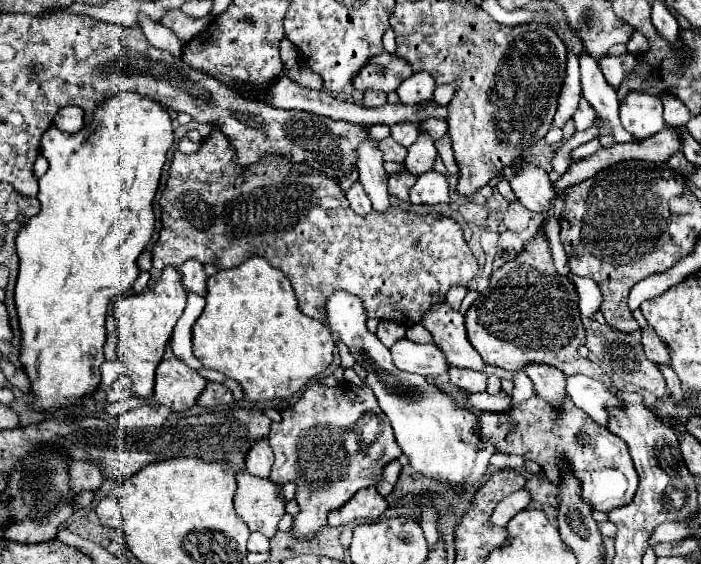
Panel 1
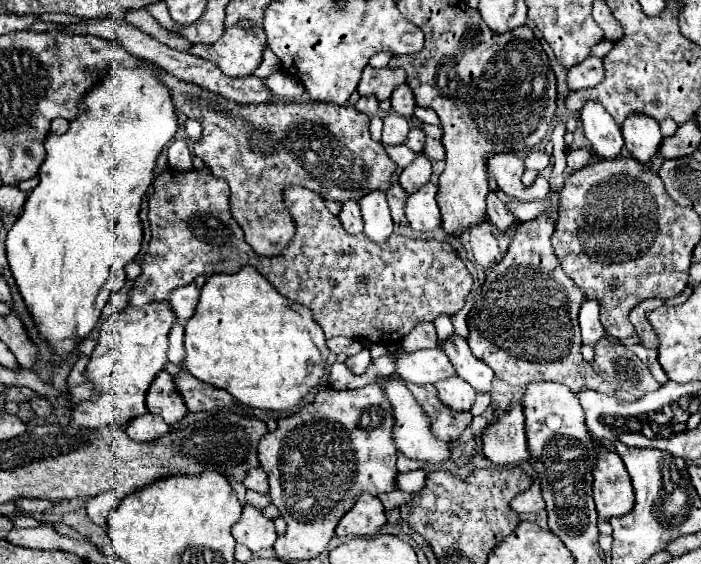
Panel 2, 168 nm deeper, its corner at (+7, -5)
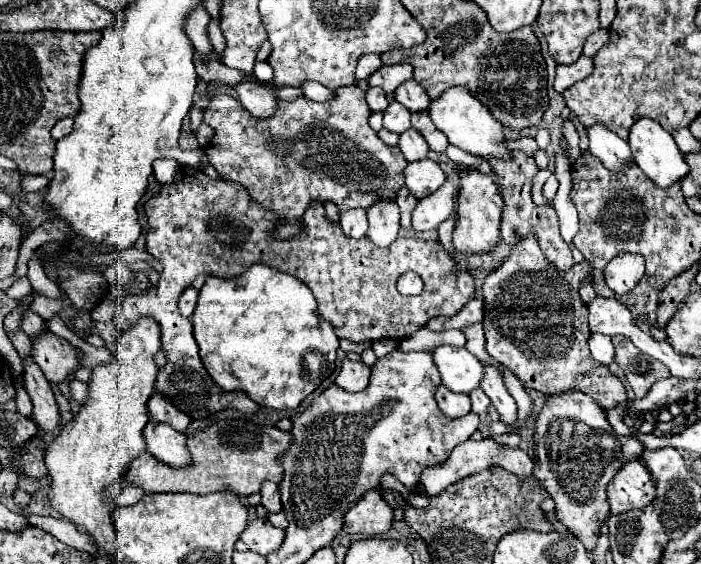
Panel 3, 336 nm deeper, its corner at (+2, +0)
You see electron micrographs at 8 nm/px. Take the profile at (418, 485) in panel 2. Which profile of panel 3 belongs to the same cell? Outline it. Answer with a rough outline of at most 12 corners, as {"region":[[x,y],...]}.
{"region":[[467,439],[443,465],[427,467],[429,497],[499,465],[519,479],[533,475],[523,449]]}

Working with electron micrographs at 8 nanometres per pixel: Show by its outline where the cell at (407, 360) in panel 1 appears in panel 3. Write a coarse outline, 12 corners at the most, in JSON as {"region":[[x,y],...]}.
{"region":[[467,349],[433,351],[443,385],[471,393],[483,379],[483,363]]}

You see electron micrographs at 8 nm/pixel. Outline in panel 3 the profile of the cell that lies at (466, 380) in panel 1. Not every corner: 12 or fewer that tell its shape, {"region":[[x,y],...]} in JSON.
{"region":[[445,385],[435,393],[445,417],[457,419],[471,411],[467,395],[451,393]]}

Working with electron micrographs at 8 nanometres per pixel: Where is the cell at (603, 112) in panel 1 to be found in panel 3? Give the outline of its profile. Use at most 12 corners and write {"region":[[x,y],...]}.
{"region":[[603,125],[589,127],[589,151],[619,173],[633,161],[629,143]]}

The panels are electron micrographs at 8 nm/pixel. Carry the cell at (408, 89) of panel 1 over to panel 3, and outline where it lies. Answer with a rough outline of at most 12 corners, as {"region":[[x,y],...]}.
{"region":[[413,79],[395,89],[395,99],[409,111],[425,111],[431,99]]}

